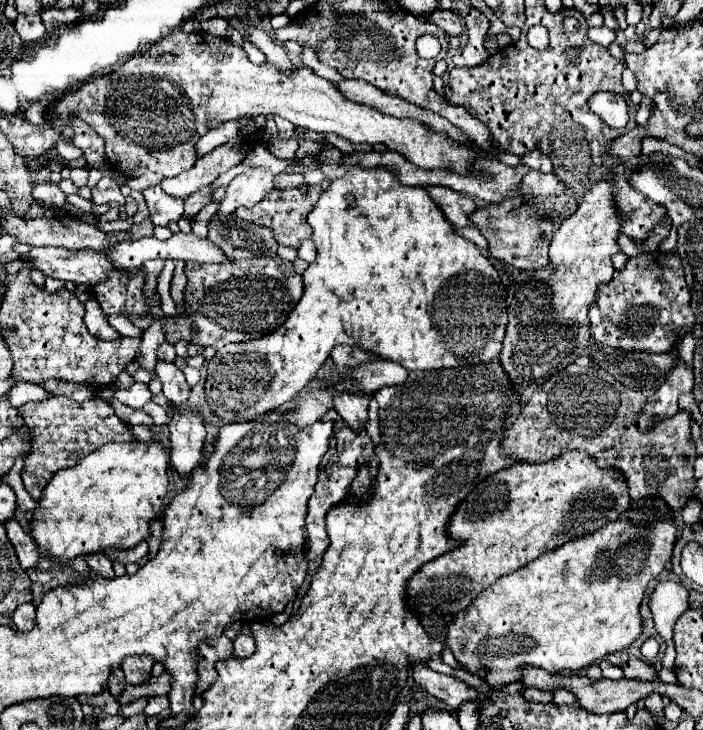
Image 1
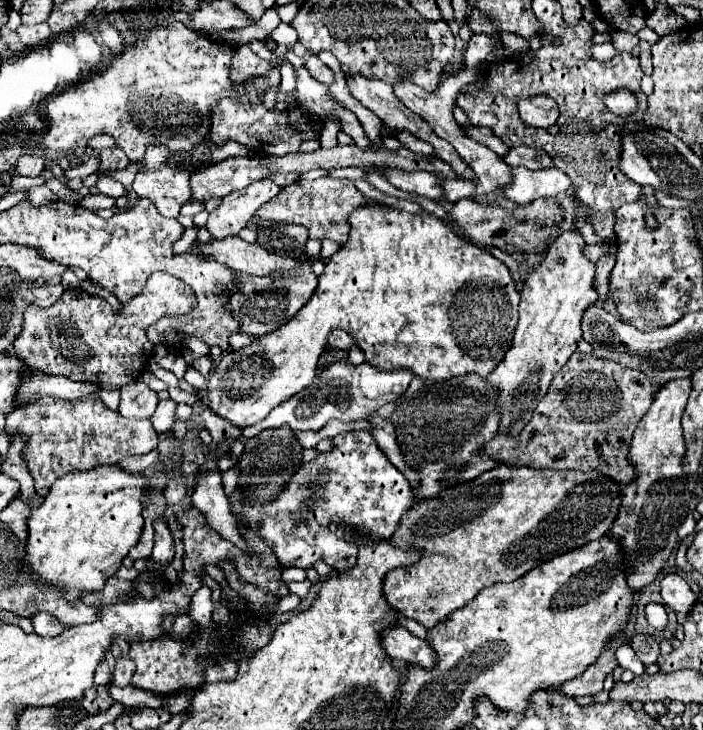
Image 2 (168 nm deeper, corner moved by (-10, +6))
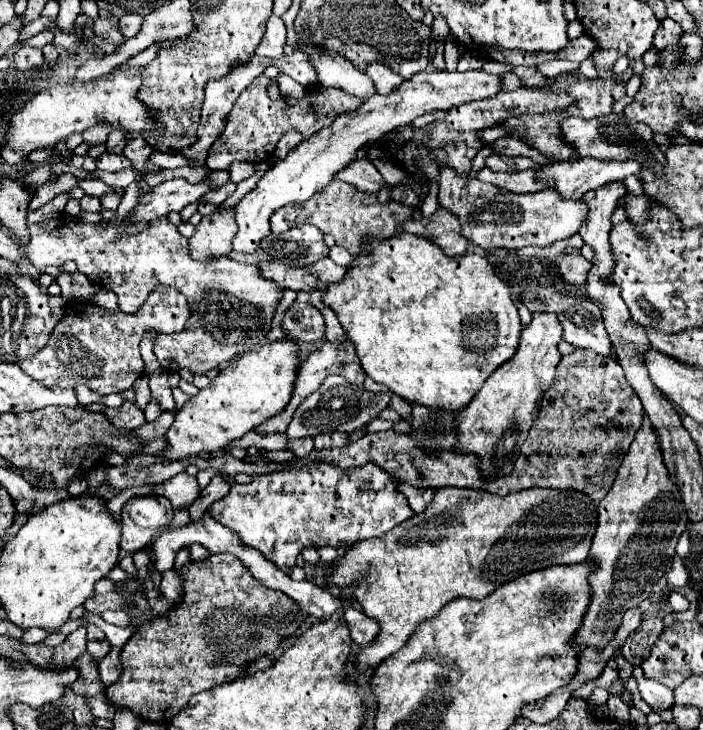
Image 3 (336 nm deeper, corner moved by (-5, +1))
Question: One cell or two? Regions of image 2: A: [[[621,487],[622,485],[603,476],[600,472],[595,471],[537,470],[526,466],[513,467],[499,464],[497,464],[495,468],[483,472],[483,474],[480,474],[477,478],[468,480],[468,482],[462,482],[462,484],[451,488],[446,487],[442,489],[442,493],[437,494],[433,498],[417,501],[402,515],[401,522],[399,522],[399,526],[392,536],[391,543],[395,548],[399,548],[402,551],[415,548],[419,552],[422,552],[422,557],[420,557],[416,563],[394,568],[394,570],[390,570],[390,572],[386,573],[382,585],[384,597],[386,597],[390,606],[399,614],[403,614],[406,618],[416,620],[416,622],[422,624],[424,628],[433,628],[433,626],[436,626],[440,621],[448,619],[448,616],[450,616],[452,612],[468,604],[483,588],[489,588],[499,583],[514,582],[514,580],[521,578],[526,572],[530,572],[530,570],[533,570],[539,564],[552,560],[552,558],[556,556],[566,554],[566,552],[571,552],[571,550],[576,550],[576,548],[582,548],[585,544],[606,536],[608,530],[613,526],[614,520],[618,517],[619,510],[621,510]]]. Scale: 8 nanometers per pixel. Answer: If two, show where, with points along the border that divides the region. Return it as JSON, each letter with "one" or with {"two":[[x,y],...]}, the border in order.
{"A":"one"}

